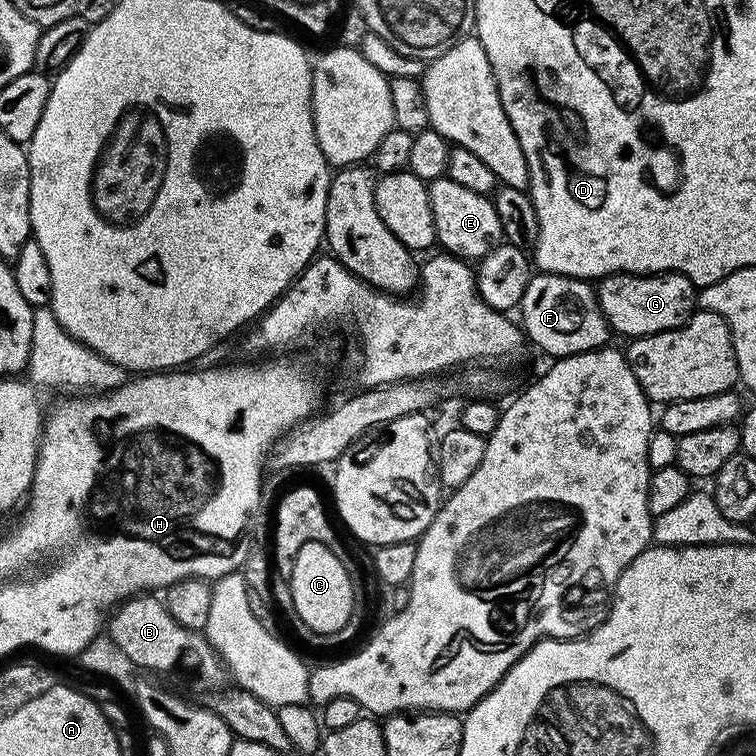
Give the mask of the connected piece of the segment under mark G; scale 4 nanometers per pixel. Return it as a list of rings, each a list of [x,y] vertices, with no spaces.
[[[616,272],[613,276],[601,276],[595,285],[596,301],[608,320],[613,333],[627,338],[653,336],[666,330],[681,328],[698,308],[698,289],[681,272],[654,272],[647,276],[636,276],[632,272]]]

